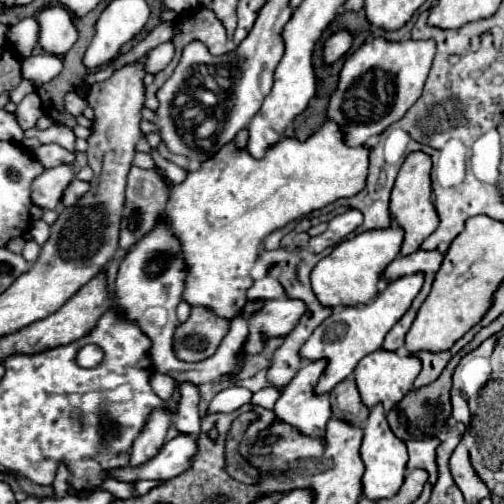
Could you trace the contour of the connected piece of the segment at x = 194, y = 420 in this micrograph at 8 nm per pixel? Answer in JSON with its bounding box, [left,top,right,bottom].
[175,382,201,434]

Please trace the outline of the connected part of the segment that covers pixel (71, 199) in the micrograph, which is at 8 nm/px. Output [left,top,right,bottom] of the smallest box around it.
[61,180,89,206]

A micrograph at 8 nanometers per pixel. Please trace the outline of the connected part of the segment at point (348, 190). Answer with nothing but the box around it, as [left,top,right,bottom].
[165,122,369,320]

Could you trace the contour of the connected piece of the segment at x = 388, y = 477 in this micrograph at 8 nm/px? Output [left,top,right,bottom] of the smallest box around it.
[359,406,407,500]

